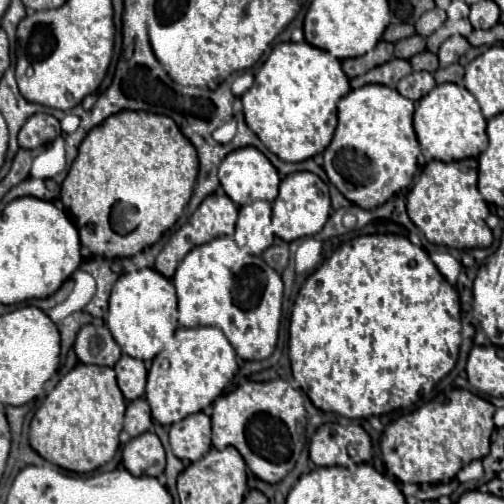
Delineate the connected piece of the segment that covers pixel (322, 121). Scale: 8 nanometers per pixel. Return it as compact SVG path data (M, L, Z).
M279 43L255 75L253 87L241 97L245 123L281 161L299 163L315 157L317 153L323 153L325 147L333 141L337 125L337 101L349 91L349 79L345 77L337 57L331 57L331 53L323 53L323 49L315 49L307 43Z

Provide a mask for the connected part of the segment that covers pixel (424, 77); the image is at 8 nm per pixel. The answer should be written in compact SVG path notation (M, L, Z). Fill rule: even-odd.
M415 71L415 73L403 77L403 79L397 83L397 91L399 91L403 97L411 99L411 101L419 101L419 99L425 97L433 87L435 87L435 79L433 79L433 75L427 73L427 71L419 71L419 73Z

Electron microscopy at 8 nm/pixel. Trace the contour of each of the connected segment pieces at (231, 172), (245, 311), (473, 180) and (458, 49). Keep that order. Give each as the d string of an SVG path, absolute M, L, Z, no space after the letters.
M241 147L241 149L235 149L231 151L223 161L221 161L221 167L219 167L219 181L221 181L221 187L223 191L231 197L231 201L235 201L235 205L243 207L255 199L263 199L263 201L273 201L279 193L279 173L277 169L269 163L269 159L257 151L255 147Z
M221 237L191 249L170 280L177 289L183 327L211 325L221 329L245 361L261 361L273 353L281 323L283 281L261 257L251 257L233 239Z
M463 159L453 163L429 161L407 195L407 215L419 231L435 245L455 249L475 249L491 245L491 229L485 225L489 207L477 189L477 161Z
M461 35L449 37L449 39L441 45L441 49L439 49L439 53L437 53L437 55L439 55L439 65L441 65L441 67L447 67L447 65L459 61L459 57L461 57L469 47L471 47L471 45L467 43L465 37L461 37Z

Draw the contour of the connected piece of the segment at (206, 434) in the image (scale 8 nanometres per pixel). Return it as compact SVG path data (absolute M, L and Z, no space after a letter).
M195 413L171 425L169 443L177 459L193 463L211 451L211 419L205 413Z

